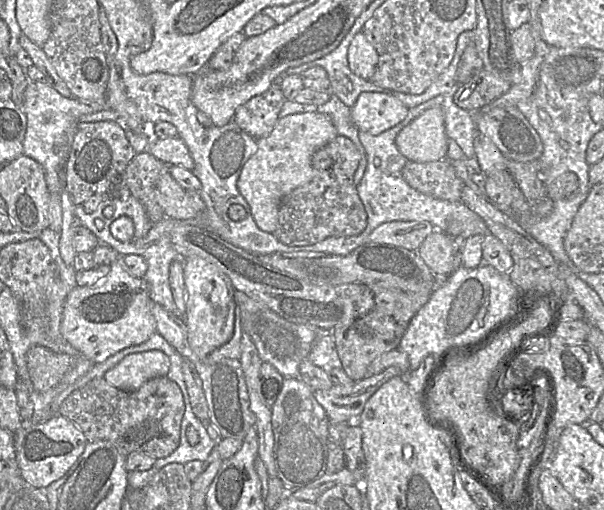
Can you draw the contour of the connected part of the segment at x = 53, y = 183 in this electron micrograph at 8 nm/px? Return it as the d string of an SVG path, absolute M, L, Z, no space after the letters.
M29 77L21 109L25 113L27 121L26 133L23 140L23 155L32 158L43 167L49 193L60 192L60 196L63 189L62 169L65 166L72 145L73 129L76 129L77 124L80 122L116 122L119 116L117 112L107 107L107 101L105 103L97 103L84 102L75 97L67 98L62 96L47 82L32 81Z

